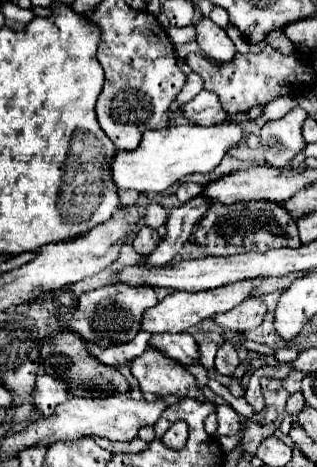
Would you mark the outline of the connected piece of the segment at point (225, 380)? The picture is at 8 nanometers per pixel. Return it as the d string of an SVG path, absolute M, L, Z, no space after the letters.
M210 371L210 377L220 381L222 385L226 385L234 397L244 397L244 389L240 387L240 379L236 379L236 377L224 377L224 375L216 373L216 371Z

